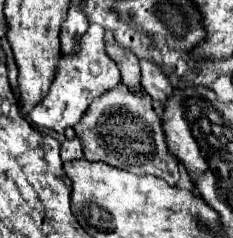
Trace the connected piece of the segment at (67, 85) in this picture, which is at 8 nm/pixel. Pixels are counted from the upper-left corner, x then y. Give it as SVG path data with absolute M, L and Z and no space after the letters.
M90 24L72 54L60 54L54 84L52 88L48 88L44 100L40 100L36 108L32 108L30 118L36 126L46 126L62 134L64 128L76 126L76 122L84 116L88 104L94 98L108 92L116 84L120 84L120 70L116 68L114 60L104 52L104 28L100 28L98 24Z

